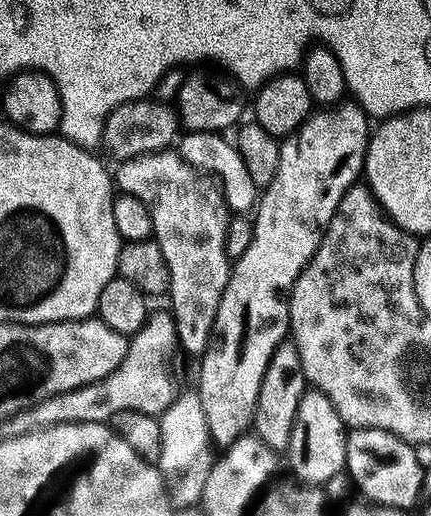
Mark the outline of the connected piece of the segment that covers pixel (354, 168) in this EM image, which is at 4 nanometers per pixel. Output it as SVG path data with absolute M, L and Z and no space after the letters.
M342 102L314 111L290 136L280 141L279 170L275 170L271 186L264 188L256 203L251 246L247 246L238 260L232 261L227 286L215 314L213 336L204 354L199 357L201 374L197 378L195 391L201 399L209 439L218 449L229 448L235 438L246 435L252 429L255 402L259 402L259 386L263 386L267 362L271 362L271 354L275 354L277 347L286 343L289 336L289 293L315 254L339 206L339 198L343 198L351 185L362 179L370 135L371 120L360 104Z

